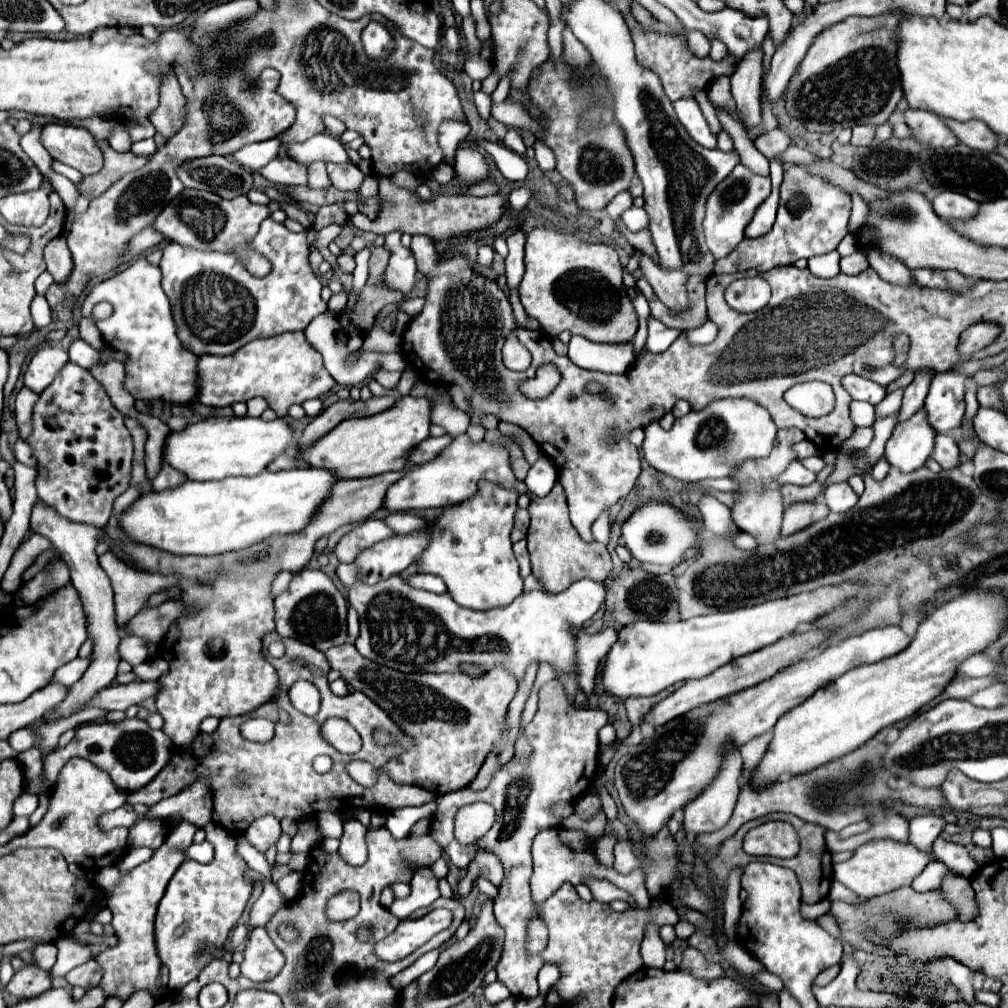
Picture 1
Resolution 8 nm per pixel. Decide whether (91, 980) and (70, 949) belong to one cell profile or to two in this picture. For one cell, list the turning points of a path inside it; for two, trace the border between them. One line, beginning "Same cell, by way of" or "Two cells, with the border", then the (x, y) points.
Two cells, with the border (65, 977), (73, 968), (77, 968), (77, 966), (86, 964), (89, 960), (94, 959)

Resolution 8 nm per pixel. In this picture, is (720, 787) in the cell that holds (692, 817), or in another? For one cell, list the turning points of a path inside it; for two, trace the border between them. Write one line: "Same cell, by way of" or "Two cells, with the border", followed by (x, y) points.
Same cell, by way of (703, 803)

